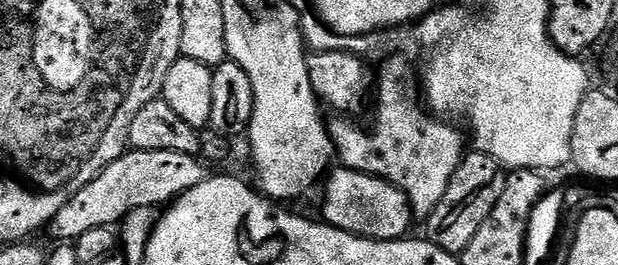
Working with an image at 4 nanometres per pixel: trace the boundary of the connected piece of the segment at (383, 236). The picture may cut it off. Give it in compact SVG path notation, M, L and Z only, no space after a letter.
M347 168L339 169L333 169L323 183L323 221L342 232L379 242L398 242L409 237L411 230L408 229L411 228L412 222L414 223L412 205L397 186L373 174Z

